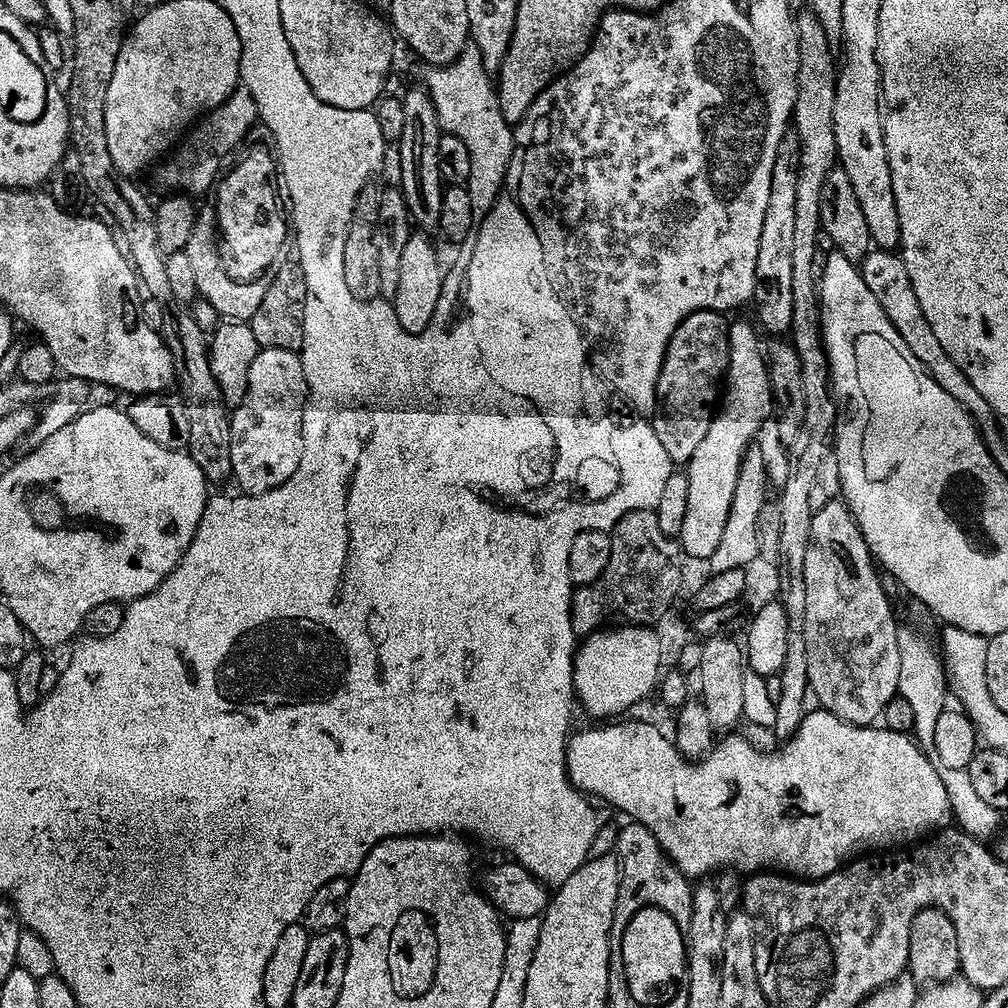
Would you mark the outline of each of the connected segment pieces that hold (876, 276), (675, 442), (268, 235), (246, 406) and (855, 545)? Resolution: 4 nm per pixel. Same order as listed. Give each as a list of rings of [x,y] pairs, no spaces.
[[[873,250],[865,258],[862,271],[866,286],[870,286],[870,294],[874,294],[874,298],[878,298],[878,306],[882,306],[882,310],[886,310],[886,318],[890,318],[894,330],[898,330],[898,334],[906,342],[906,346],[910,346],[916,361],[928,371],[933,382],[942,386],[942,390],[946,390],[946,394],[950,394],[950,398],[958,401],[965,410],[983,409],[986,404],[985,398],[982,394],[978,394],[978,390],[974,390],[974,386],[966,378],[966,374],[962,374],[962,370],[958,370],[958,366],[950,358],[947,348],[942,346],[942,342],[938,342],[938,337],[934,335],[930,322],[926,322],[926,314],[922,314],[922,305],[918,302],[918,294],[914,294],[914,282],[910,282],[910,270],[906,270],[903,259],[890,252]]]
[[[695,312],[678,326],[656,381],[656,413],[650,423],[673,465],[687,466],[694,458],[722,396],[730,362],[729,321],[718,312]]]
[[[269,152],[250,153],[228,177],[225,175],[219,181],[215,193],[216,227],[222,245],[222,259],[230,279],[240,284],[251,284],[261,279],[264,271],[277,263],[275,260],[279,258],[284,243],[290,240],[290,224],[285,209],[284,212],[280,209],[280,200],[276,197],[278,160]]]
[[[266,348],[261,350],[254,358],[254,366],[250,366],[250,374],[248,375],[248,388],[244,392],[242,399],[235,405],[236,413],[230,416],[230,439],[232,441],[232,476],[234,480],[240,483],[239,491],[241,493],[257,496],[258,494],[266,494],[270,490],[280,488],[286,482],[290,482],[290,478],[294,478],[294,474],[300,465],[302,458],[302,450],[304,443],[302,442],[302,434],[300,433],[300,421],[302,419],[302,411],[306,403],[306,393],[308,390],[308,382],[304,378],[304,367],[300,361],[299,351],[296,350],[278,350],[277,348]]]
[[[829,502],[820,512],[812,518],[812,537],[810,546],[806,550],[806,614],[804,615],[804,637],[806,638],[806,662],[810,674],[810,692],[821,709],[825,712],[833,712],[838,719],[848,724],[857,724],[859,728],[867,728],[875,725],[881,719],[890,706],[890,702],[897,699],[900,690],[900,634],[901,629],[896,628],[896,616],[892,613],[892,606],[888,602],[888,596],[884,593],[884,586],[880,582],[877,565],[874,557],[868,551],[868,543],[860,534],[860,528],[852,519],[848,505],[843,502]]]

